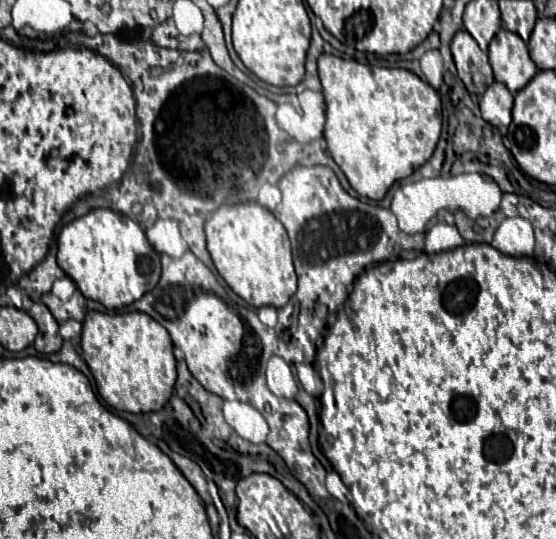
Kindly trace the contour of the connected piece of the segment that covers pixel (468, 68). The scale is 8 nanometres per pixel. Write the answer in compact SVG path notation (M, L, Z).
M458 31L454 35L452 55L458 69L458 77L462 79L464 87L474 95L482 95L482 91L486 91L494 77L488 63L488 55L480 51L478 43L470 39L468 31Z

